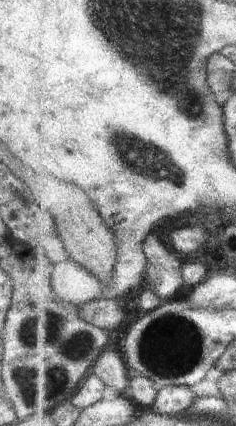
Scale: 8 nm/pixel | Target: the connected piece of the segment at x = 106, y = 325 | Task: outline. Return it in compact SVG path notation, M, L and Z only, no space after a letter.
M104 299L98 302L88 302L81 308L81 314L92 324L106 330L120 328L126 320L126 310L120 306L118 299Z

